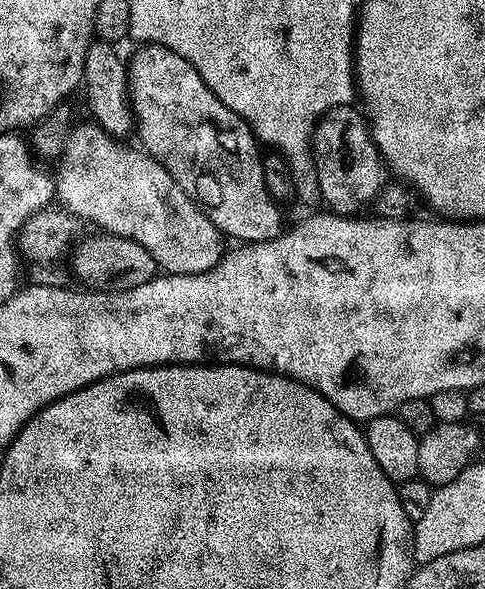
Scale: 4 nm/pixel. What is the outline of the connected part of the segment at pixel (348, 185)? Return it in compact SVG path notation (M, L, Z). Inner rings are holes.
M354 105L332 108L314 126L312 140L314 168L320 181L322 203L330 206L327 208L333 214L347 217L365 212L362 210L377 200L388 182L388 167L374 144L369 122L363 112L358 112L356 108Z

